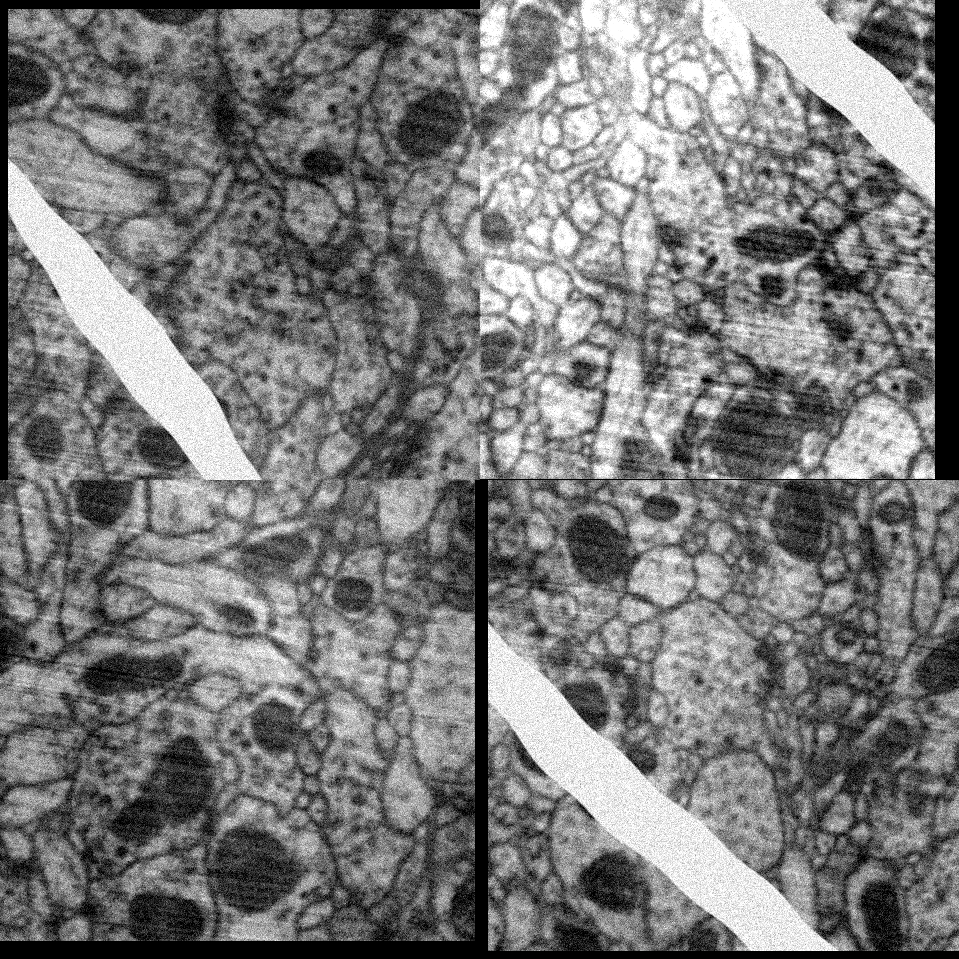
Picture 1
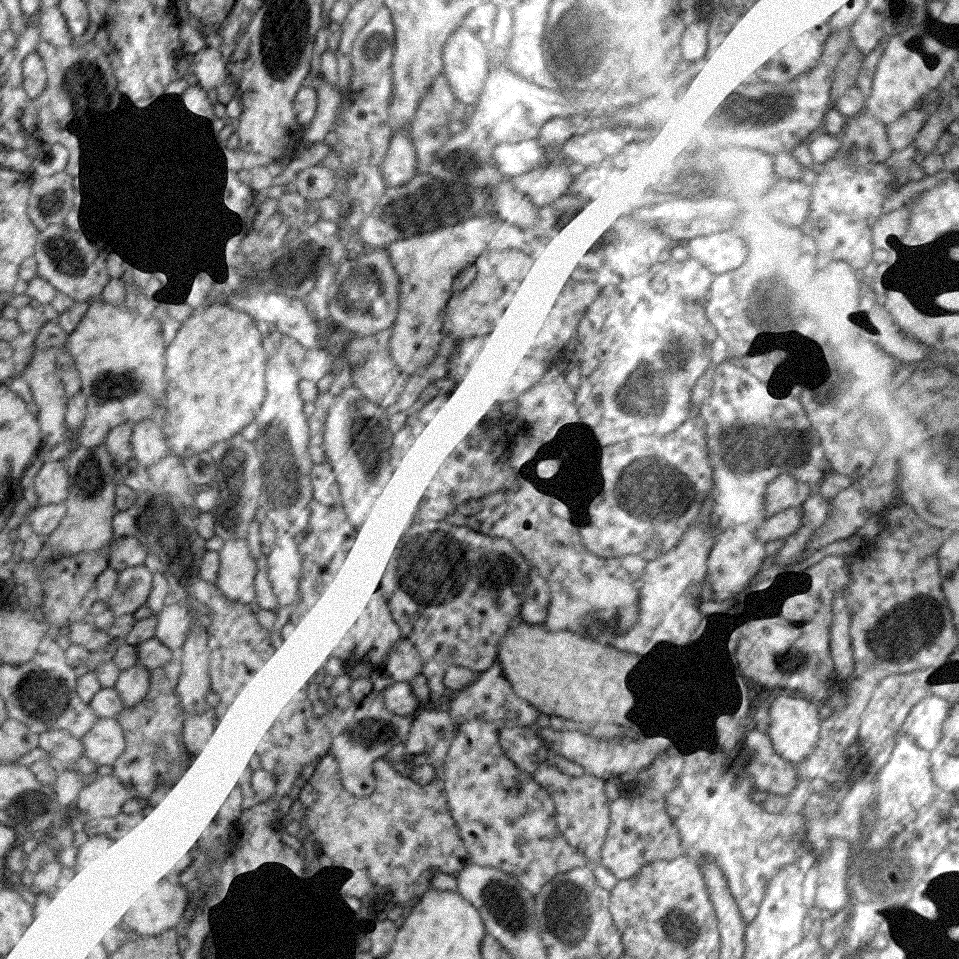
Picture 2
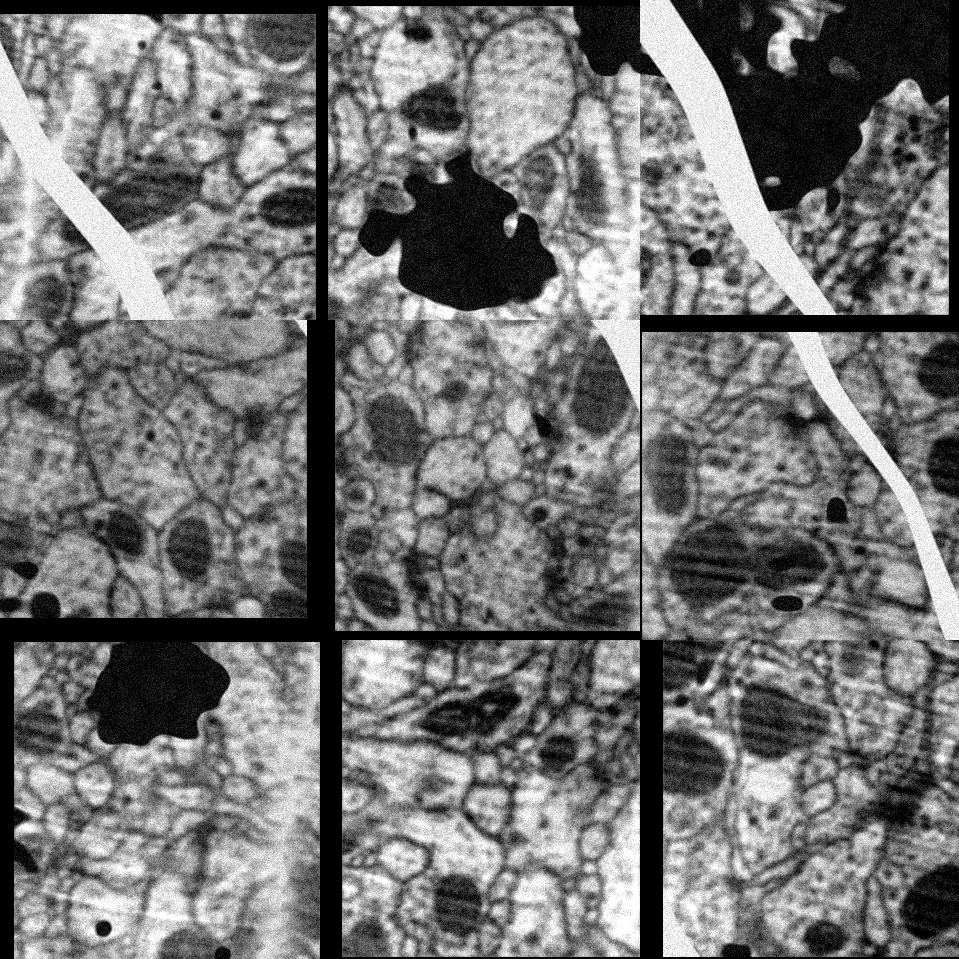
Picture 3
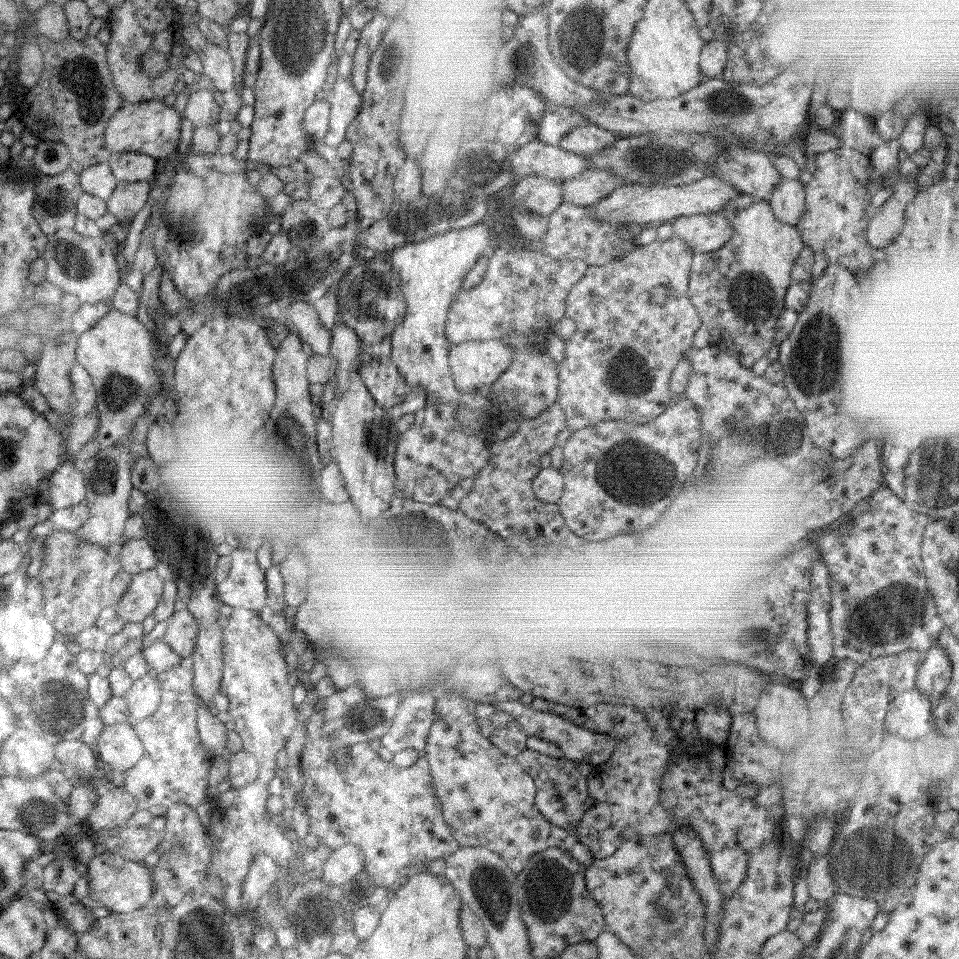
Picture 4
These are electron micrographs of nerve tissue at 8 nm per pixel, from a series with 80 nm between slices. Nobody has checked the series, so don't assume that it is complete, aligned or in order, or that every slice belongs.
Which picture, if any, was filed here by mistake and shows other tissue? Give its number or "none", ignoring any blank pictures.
none

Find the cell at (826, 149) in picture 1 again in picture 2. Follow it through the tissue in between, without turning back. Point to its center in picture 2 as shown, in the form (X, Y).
(405, 662)

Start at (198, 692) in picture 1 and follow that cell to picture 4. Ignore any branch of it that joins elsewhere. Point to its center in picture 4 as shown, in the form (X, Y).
(706, 233)

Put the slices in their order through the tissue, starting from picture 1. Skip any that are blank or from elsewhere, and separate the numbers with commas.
1, 3, 2, 4

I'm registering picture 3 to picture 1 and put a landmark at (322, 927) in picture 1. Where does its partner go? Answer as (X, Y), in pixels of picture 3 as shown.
(829, 780)

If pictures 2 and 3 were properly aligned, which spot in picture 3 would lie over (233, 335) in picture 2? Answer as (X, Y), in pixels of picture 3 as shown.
(541, 53)

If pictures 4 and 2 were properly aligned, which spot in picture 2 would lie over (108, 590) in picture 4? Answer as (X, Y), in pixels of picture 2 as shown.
(98, 585)

